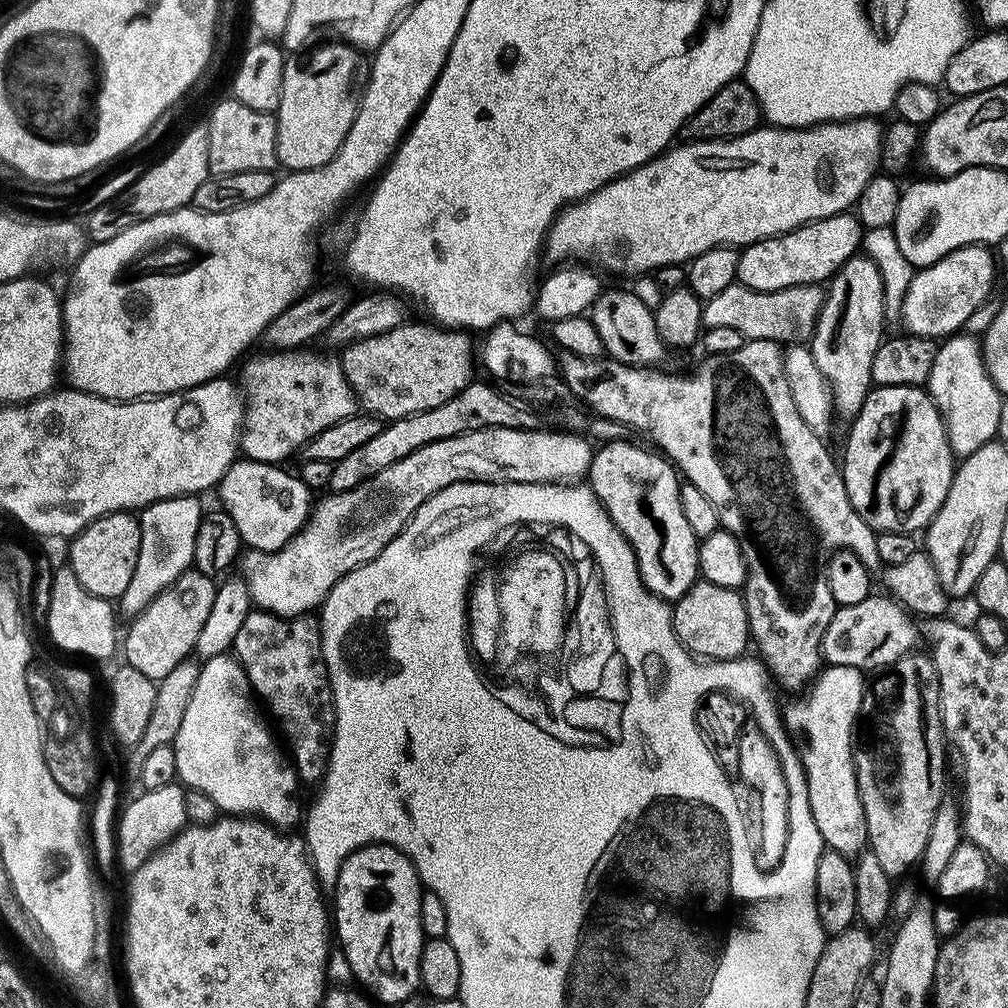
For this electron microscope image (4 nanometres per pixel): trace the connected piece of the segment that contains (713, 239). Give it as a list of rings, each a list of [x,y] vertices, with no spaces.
[[[861,118],[858,120],[834,120],[831,124],[813,124],[811,128],[761,126],[752,132],[726,140],[702,139],[695,142],[683,142],[684,144],[677,143],[675,146],[669,147],[663,154],[649,160],[642,167],[635,168],[633,172],[626,172],[616,180],[611,180],[609,184],[598,189],[594,195],[587,196],[584,200],[577,200],[576,203],[569,204],[567,208],[560,209],[556,213],[556,219],[548,228],[548,235],[544,238],[543,259],[548,259],[552,266],[560,266],[565,262],[583,262],[585,265],[595,266],[597,269],[609,268],[612,272],[648,274],[651,273],[648,272],[651,268],[659,270],[667,264],[687,265],[698,254],[716,248],[720,244],[747,246],[756,243],[757,240],[766,240],[770,236],[781,236],[784,232],[792,232],[794,229],[802,227],[803,224],[813,224],[814,221],[822,218],[847,213],[855,205],[862,190],[866,190],[866,182],[870,182],[881,167],[880,148],[884,145],[884,128],[880,123],[881,121],[876,118]]]

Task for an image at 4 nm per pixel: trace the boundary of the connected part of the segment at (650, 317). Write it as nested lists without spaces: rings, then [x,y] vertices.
[[[601,291],[590,309],[590,319],[594,330],[598,330],[598,338],[602,338],[602,346],[607,355],[612,355],[611,359],[618,364],[635,364],[637,366],[656,366],[661,363],[666,345],[658,334],[658,326],[654,322],[654,311],[642,302],[642,298],[636,296],[635,291],[628,292],[608,292]]]

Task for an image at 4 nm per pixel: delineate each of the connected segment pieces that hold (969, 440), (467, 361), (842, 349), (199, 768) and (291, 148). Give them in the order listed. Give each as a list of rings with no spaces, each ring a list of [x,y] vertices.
[[[955,334],[937,347],[934,370],[930,370],[926,391],[938,406],[944,429],[948,432],[948,441],[957,457],[974,454],[974,450],[997,439],[1002,393],[988,377],[982,344],[977,337]]]
[[[405,322],[399,324],[397,328],[390,330],[389,332],[383,332],[377,336],[371,336],[370,338],[355,340],[353,344],[349,344],[343,349],[342,355],[340,356],[340,365],[344,368],[348,384],[352,388],[353,394],[356,396],[359,407],[363,409],[365,413],[379,416],[388,422],[400,420],[403,416],[418,414],[422,410],[434,410],[434,406],[442,406],[442,402],[450,402],[450,398],[454,398],[454,394],[461,392],[467,384],[473,383],[472,358],[474,362],[474,346],[472,350],[472,340],[468,337],[471,335],[464,330],[437,326],[432,322],[427,323],[428,324],[411,324],[411,322]]]
[[[855,254],[827,281],[824,305],[810,341],[814,362],[818,362],[818,370],[822,370],[832,391],[832,407],[837,417],[854,418],[872,391],[874,354],[878,354],[878,346],[885,339],[884,324],[882,275],[872,259]]]
[[[225,654],[223,656],[215,656],[209,660],[203,661],[200,664],[200,673],[198,674],[198,686],[194,686],[194,694],[190,697],[190,706],[186,706],[186,715],[182,718],[182,726],[178,730],[178,734],[174,738],[174,742],[171,744],[174,750],[174,762],[176,763],[176,775],[181,785],[187,786],[194,791],[201,791],[206,794],[207,797],[212,798],[217,803],[219,811],[224,814],[231,814],[233,816],[246,816],[249,818],[259,818],[261,820],[267,820],[273,828],[279,828],[281,830],[292,830],[292,828],[301,823],[302,820],[302,808],[300,812],[300,791],[302,791],[302,785],[299,776],[296,774],[296,769],[289,757],[286,755],[285,749],[276,745],[276,740],[272,737],[272,732],[268,729],[269,721],[263,720],[260,717],[261,709],[256,709],[257,701],[254,699],[254,693],[252,690],[252,684],[248,680],[248,675],[243,666],[240,665],[239,660],[235,655]]]
[[[347,42],[340,44],[324,44],[308,61],[285,59],[282,74],[282,102],[275,112],[276,145],[278,161],[285,164],[288,172],[301,172],[320,168],[338,154],[346,134],[350,134],[350,126],[354,126],[358,107],[358,84],[356,88],[356,56],[357,49]]]

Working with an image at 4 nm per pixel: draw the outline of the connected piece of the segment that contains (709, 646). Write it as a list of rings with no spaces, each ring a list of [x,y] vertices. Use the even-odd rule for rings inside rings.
[[[698,578],[671,605],[672,625],[676,637],[693,656],[702,660],[719,660],[736,662],[747,648],[750,648],[748,630],[748,611],[744,605],[743,595],[737,589],[715,585],[703,578]]]

